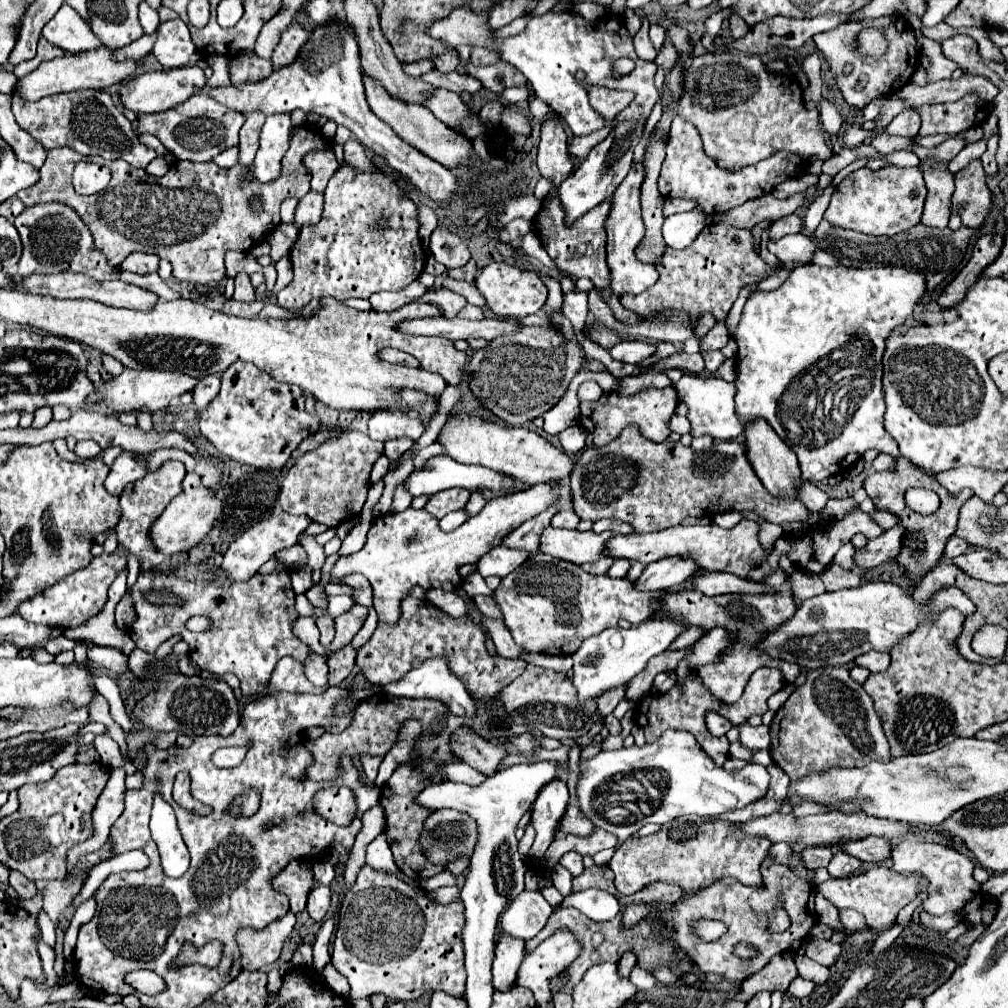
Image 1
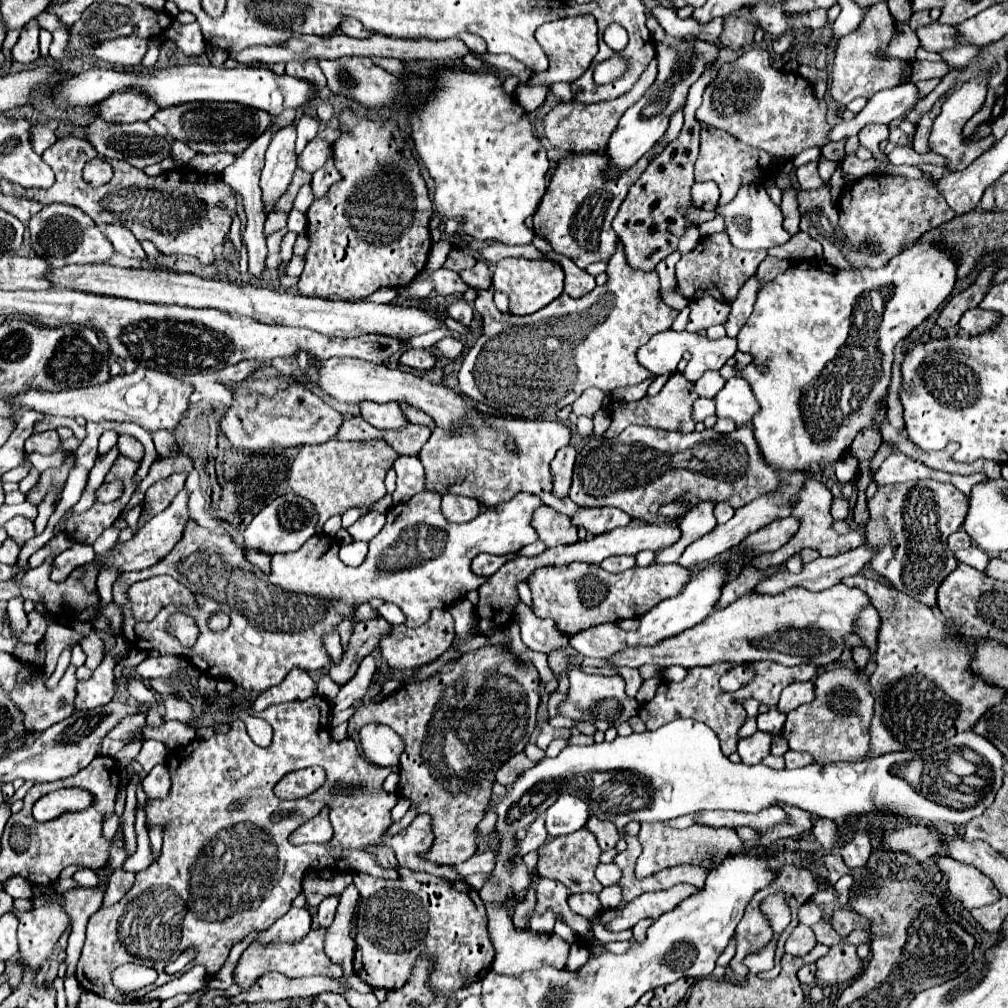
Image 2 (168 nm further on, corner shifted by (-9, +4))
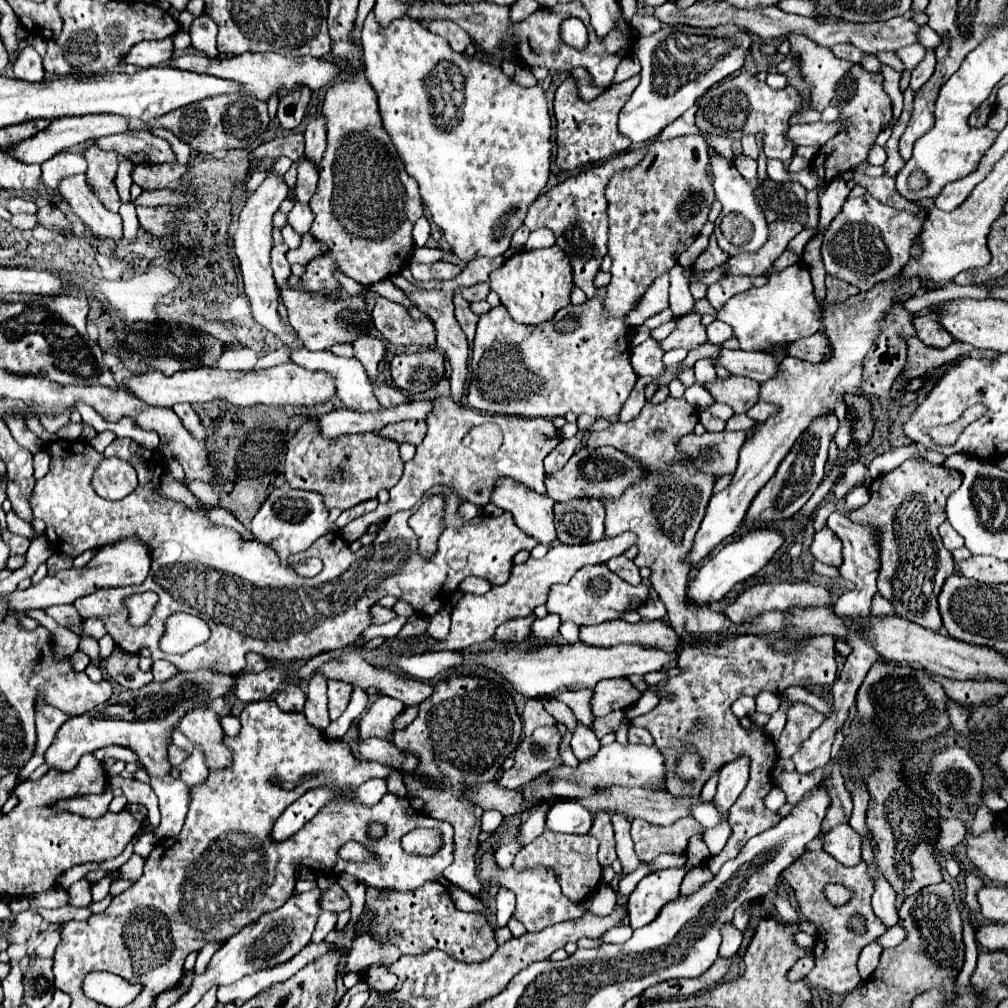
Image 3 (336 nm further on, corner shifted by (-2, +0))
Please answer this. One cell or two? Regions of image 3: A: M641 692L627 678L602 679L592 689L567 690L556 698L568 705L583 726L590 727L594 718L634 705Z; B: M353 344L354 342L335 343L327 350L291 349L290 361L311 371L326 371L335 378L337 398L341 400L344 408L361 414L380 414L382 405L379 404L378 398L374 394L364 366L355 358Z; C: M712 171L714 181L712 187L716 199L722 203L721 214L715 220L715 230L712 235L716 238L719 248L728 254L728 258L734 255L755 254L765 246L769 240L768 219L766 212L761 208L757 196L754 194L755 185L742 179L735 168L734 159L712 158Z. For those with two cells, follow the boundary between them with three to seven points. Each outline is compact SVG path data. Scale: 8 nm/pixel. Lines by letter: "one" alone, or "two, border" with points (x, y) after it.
A: two, border (592, 689), (588, 707), (593, 718)
B: two, border (325, 350), (341, 357), (354, 358)
C: one

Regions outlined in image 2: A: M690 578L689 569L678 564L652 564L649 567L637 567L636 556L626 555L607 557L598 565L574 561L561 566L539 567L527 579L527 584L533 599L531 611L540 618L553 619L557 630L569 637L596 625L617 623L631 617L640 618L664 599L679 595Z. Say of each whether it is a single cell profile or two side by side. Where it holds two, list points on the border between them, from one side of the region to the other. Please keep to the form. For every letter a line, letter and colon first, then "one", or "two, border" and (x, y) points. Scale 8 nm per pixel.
A: two, border (599, 566), (615, 573), (636, 566)

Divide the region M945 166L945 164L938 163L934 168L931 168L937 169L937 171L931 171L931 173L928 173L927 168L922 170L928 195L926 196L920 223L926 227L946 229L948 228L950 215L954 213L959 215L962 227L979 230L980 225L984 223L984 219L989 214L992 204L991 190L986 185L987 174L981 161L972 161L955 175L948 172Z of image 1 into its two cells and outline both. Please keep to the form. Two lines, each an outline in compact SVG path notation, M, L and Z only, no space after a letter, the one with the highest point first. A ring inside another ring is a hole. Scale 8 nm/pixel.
M974 160L964 169L961 169L954 175L954 193L950 199L950 210L958 214L962 227L976 228L979 230L980 225L989 214L992 204L991 190L986 185L986 171L982 167L980 160Z
M936 164L934 168L937 171L931 171L928 173L928 169L922 170L925 186L928 189L928 195L926 196L924 210L922 213L922 219L920 219L920 223L926 227L932 227L937 229L946 229L948 228L949 218L952 214L950 210L950 199L954 193L954 175L948 172L948 169L945 167L945 164Z

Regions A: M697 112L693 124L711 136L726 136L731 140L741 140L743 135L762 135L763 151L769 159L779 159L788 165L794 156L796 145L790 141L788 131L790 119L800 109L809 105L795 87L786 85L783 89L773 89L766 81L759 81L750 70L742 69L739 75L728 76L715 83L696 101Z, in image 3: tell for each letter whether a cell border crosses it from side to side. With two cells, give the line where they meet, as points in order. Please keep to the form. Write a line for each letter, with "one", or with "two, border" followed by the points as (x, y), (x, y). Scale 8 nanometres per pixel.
A: one

